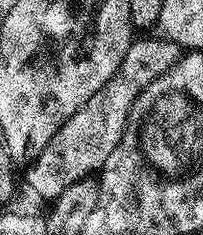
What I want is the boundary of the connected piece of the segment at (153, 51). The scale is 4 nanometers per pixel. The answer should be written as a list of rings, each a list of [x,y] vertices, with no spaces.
[[[133,39],[110,82],[66,120],[36,159],[27,165],[28,188],[34,195],[41,196],[45,202],[54,201],[66,186],[74,186],[74,182],[91,177],[104,165],[110,150],[114,150],[120,140],[128,109],[134,106],[141,90],[150,86],[154,78],[166,75],[180,61],[182,49],[174,42],[151,39]]]

